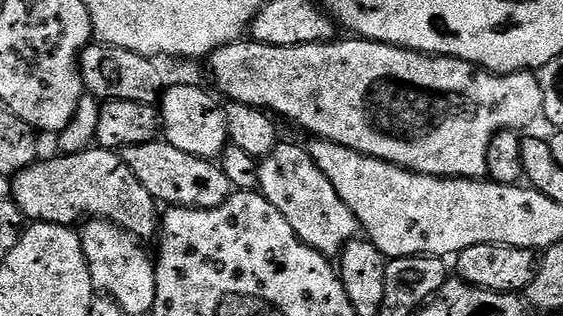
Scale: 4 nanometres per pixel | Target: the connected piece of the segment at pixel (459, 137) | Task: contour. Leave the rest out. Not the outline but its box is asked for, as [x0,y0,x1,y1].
[207,37,542,179]

